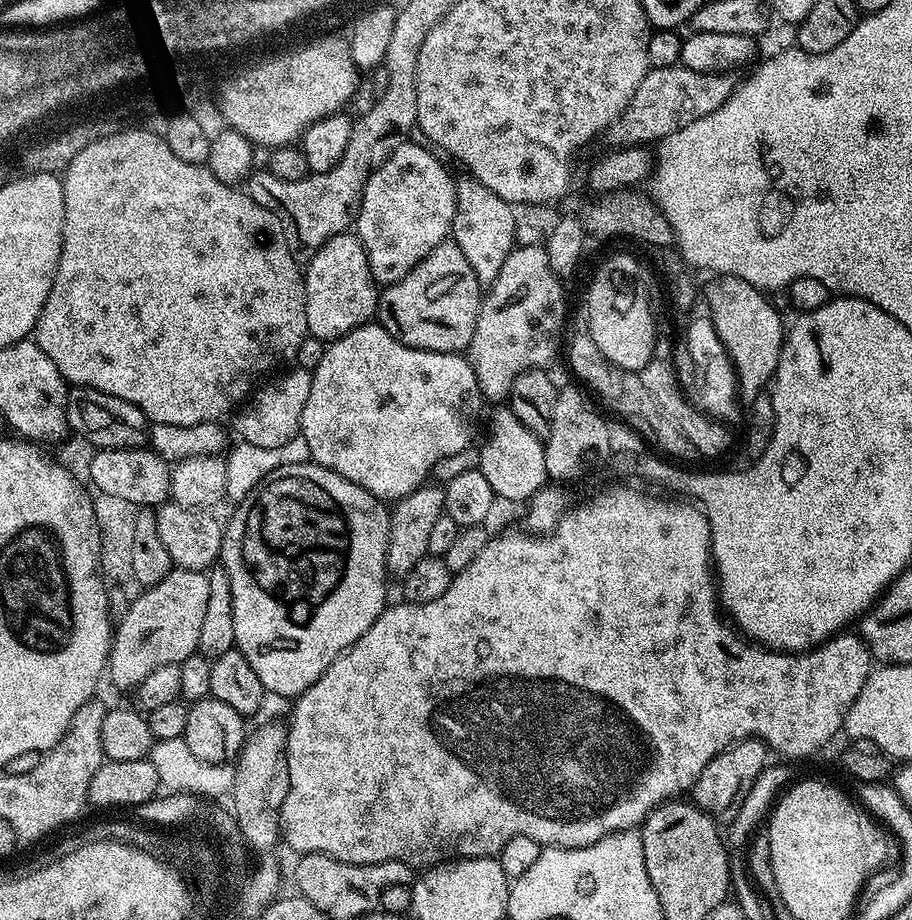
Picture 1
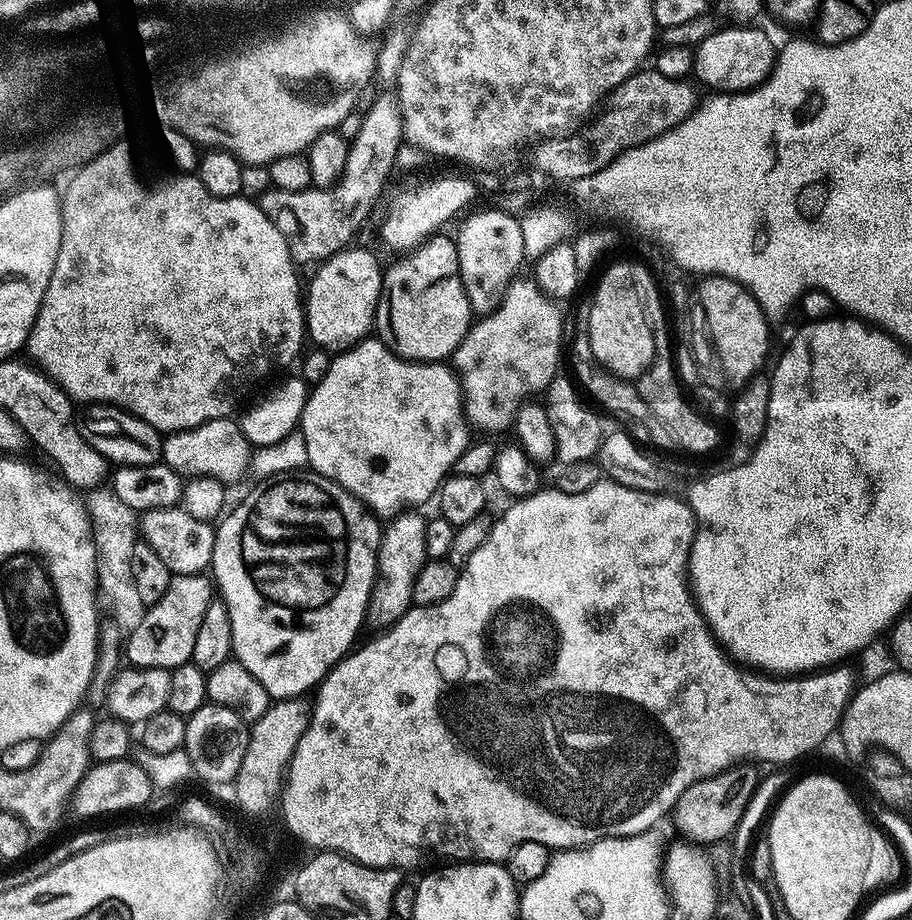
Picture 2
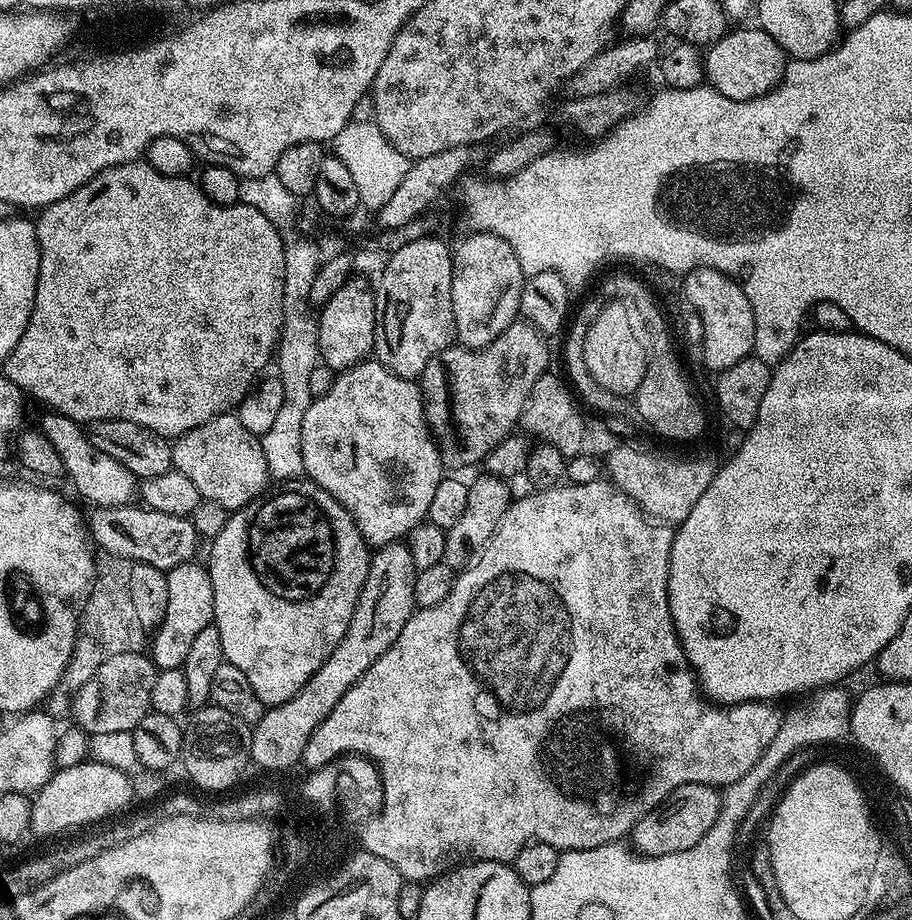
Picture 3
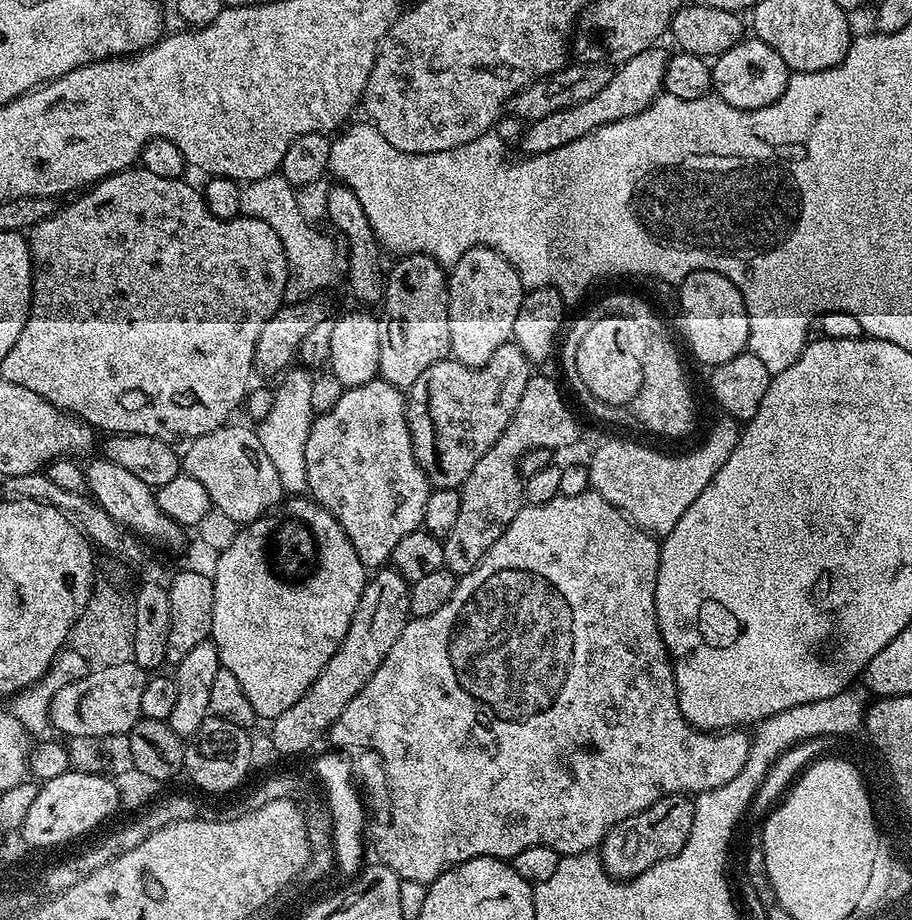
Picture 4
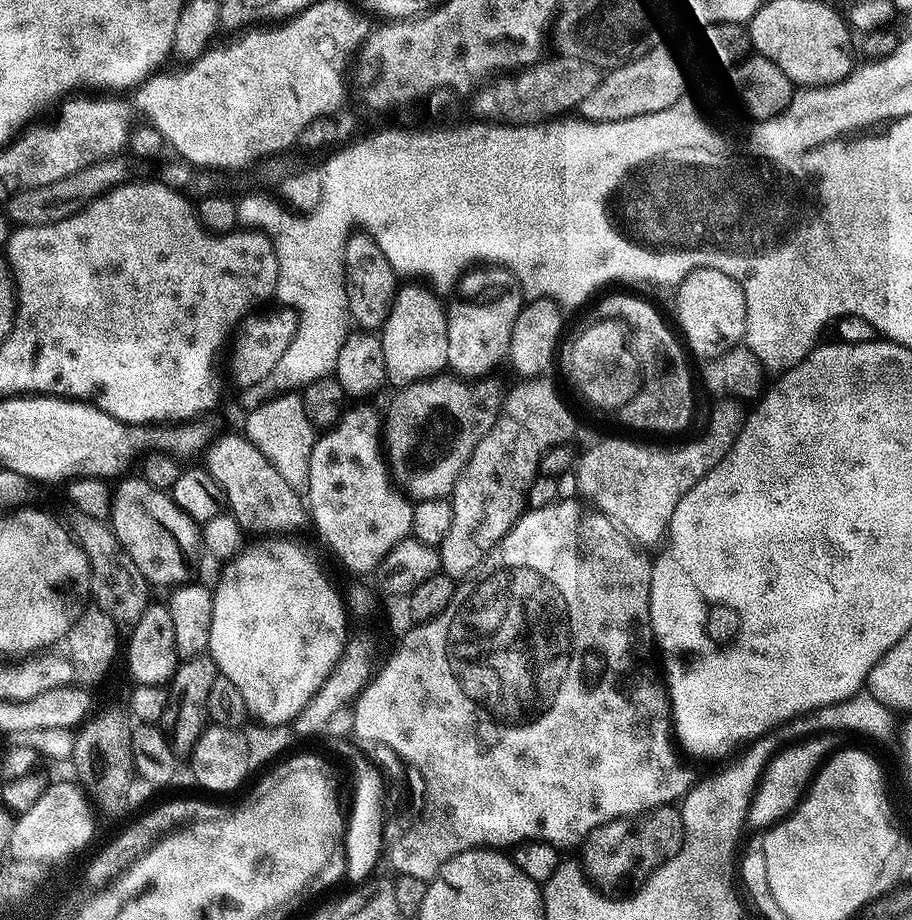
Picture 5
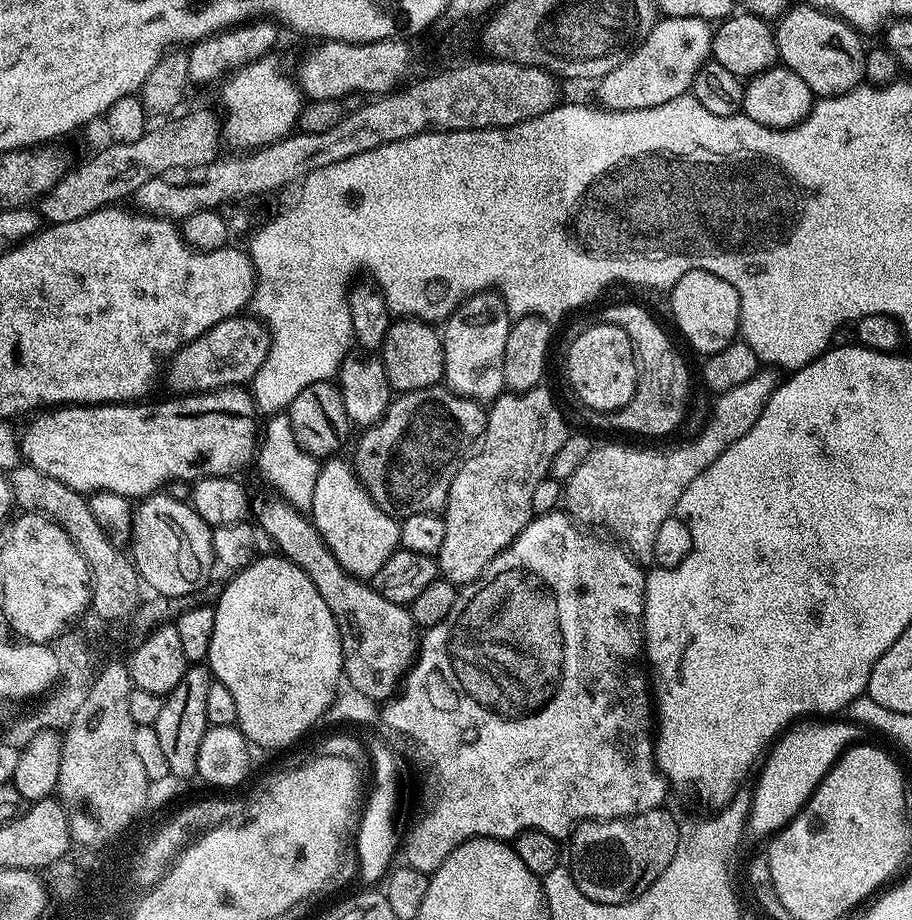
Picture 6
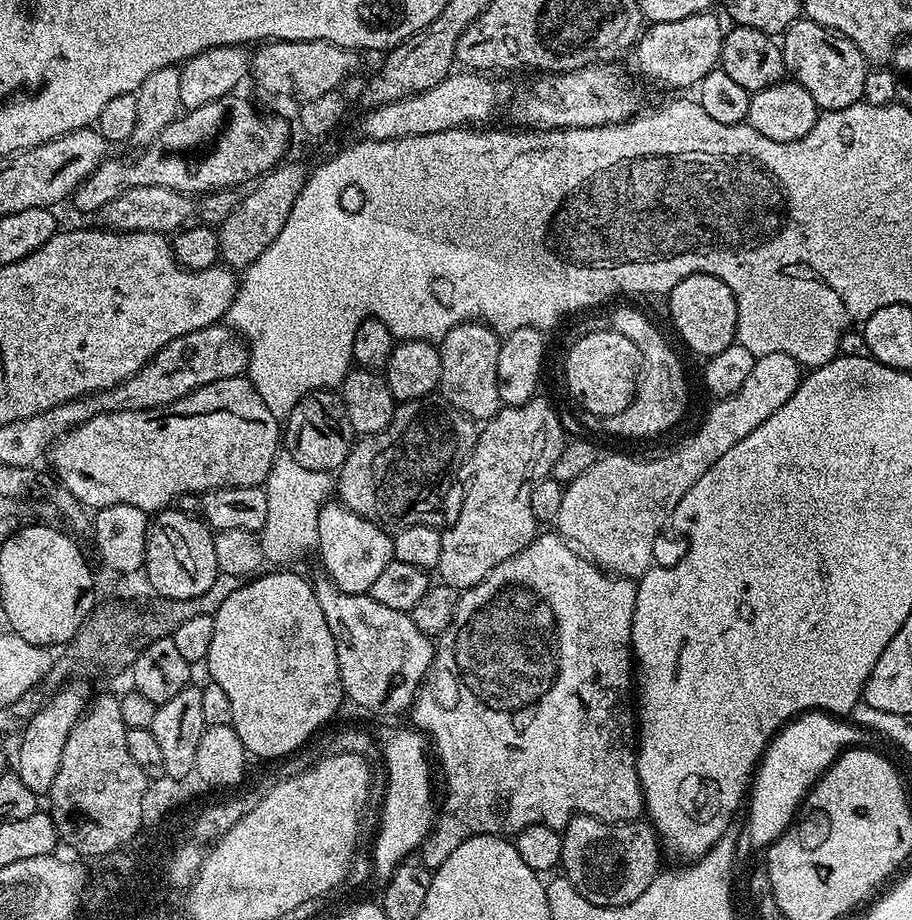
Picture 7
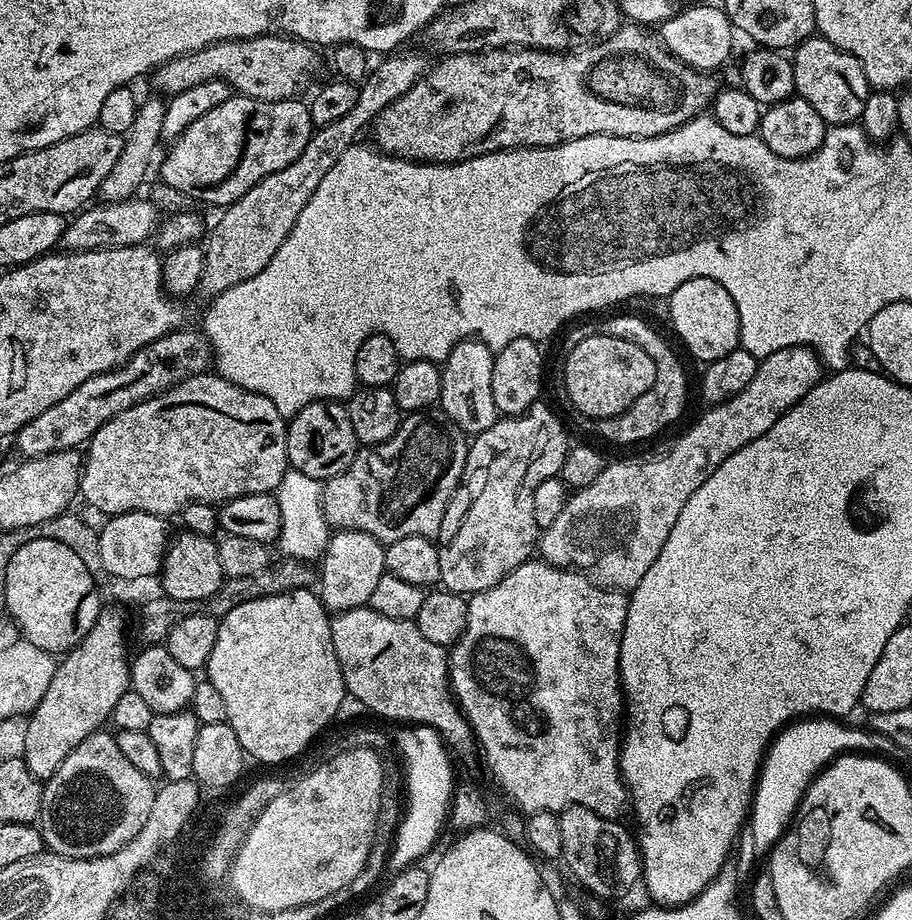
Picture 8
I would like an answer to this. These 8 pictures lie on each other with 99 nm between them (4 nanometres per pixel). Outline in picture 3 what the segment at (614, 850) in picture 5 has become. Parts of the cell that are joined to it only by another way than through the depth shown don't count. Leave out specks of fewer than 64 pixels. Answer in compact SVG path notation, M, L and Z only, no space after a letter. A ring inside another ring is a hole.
M687 784L678 786L669 794L667 802L653 812L647 812L635 824L630 833L631 847L642 856L661 856L662 854L678 854L682 850L690 850L702 842L702 838L714 826L720 813L721 793L710 784Z

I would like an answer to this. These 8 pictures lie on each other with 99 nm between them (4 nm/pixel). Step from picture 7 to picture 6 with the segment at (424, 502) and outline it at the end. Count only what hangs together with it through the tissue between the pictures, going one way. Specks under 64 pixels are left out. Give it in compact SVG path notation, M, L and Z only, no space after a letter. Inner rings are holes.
M447 387L423 388L397 395L377 424L365 427L356 444L354 467L370 498L382 511L397 518L423 512L439 513L448 502L448 491L460 465L483 437L488 421L485 405L478 400L449 392Z

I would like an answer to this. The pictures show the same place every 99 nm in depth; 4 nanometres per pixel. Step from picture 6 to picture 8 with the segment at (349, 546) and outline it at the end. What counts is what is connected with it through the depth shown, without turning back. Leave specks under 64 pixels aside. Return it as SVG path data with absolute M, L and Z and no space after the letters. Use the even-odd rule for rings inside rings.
M340 530L329 539L328 548L322 557L324 569L319 569L318 595L321 604L329 613L345 612L351 608L365 607L371 601L380 579L386 575L384 567L385 545L375 540L372 532Z

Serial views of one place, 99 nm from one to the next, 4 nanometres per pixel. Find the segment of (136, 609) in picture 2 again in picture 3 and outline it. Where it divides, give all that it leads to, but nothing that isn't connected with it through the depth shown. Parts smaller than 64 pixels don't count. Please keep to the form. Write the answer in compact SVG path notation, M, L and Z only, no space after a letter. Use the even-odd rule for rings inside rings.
M99 551L95 555L95 574L93 576L92 589L88 594L87 602L81 608L80 630L81 633L92 641L101 643L112 654L135 652L141 649L142 638L146 636L132 608L130 570L132 562L118 558L109 552Z

